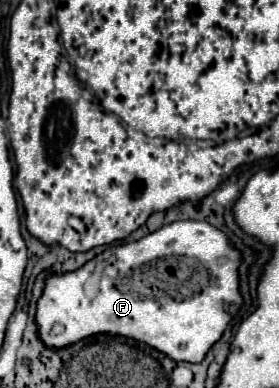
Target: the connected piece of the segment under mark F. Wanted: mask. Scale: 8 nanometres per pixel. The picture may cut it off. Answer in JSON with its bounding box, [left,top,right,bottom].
[36,220,242,362]

